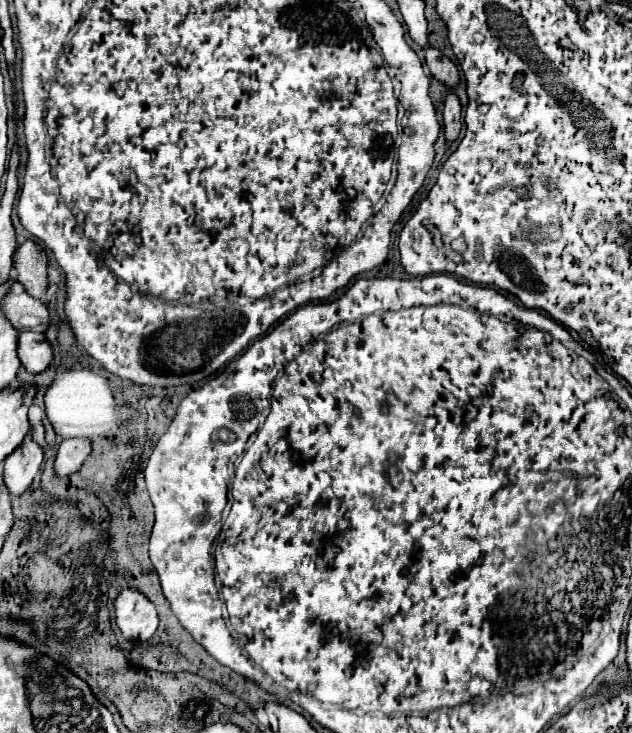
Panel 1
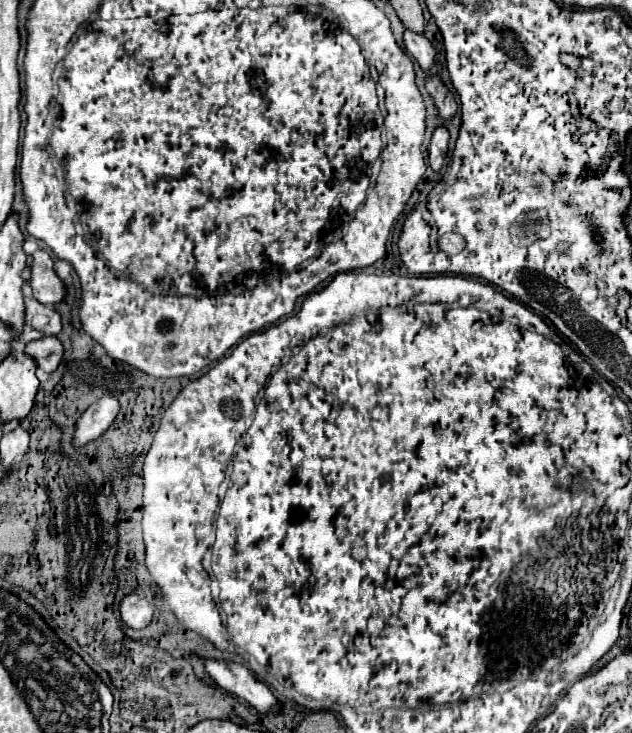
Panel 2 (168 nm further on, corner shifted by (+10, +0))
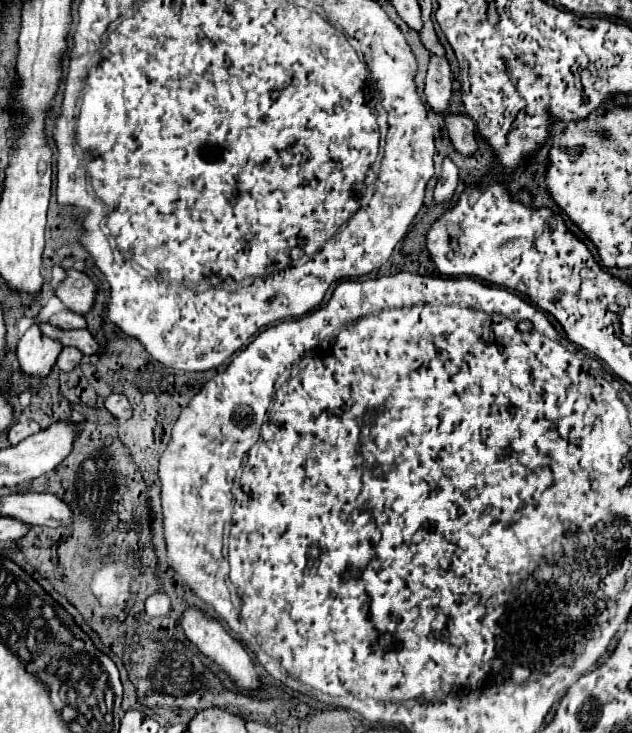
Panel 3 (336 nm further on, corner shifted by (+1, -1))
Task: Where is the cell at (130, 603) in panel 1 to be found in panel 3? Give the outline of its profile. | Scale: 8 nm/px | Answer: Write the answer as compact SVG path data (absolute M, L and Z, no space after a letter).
M155 592L153 596L147 598L145 602L145 612L149 618L157 618L157 616L165 616L171 608L171 600L165 592Z

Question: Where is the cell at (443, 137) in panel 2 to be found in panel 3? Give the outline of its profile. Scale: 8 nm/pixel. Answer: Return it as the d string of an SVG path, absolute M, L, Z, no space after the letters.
M445 158L443 160L441 178L439 178L437 186L435 186L435 196L433 196L435 204L447 204L447 202L451 202L453 196L455 196L455 190L457 190L457 182L459 182L459 178L457 178L457 166L449 158Z

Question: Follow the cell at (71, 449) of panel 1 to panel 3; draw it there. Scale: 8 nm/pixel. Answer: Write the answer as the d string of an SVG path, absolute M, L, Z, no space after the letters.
M111 394L107 400L105 400L105 408L115 416L115 418L131 418L133 414L133 408L129 404L129 400L125 398L125 394Z

